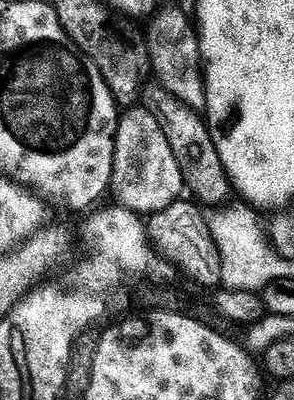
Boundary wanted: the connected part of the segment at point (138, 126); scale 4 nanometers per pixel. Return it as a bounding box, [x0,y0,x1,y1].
[111,105,185,217]

